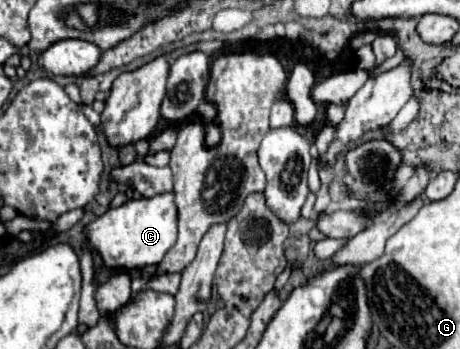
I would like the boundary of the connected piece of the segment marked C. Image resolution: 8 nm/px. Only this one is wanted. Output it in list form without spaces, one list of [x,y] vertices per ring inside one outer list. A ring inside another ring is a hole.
[[[166,192],[152,198],[132,198],[118,208],[110,208],[86,226],[86,234],[108,268],[144,268],[160,264],[164,254],[176,244],[176,224],[178,208],[174,192]]]

